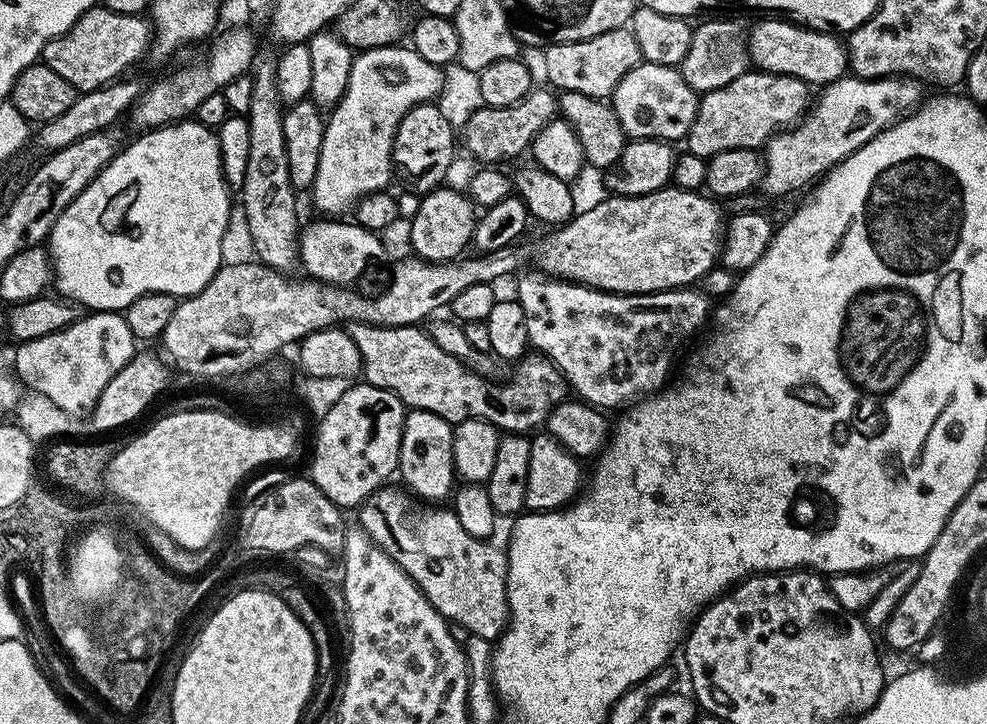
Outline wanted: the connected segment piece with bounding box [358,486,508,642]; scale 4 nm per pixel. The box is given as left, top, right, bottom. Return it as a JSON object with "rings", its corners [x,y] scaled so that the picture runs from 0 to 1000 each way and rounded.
{"rings":[[[390,671],[381,675],[376,685],[371,686],[364,698],[364,728],[371,732],[371,738],[432,820],[436,837],[448,848],[455,863],[470,865],[475,878],[492,881],[499,887],[507,883],[507,877],[515,865],[515,764],[510,756],[502,757],[497,744],[485,746],[480,738],[472,738],[468,732],[468,721],[464,721],[462,709],[454,699],[439,699],[434,693],[427,693],[418,688],[408,673]]]}

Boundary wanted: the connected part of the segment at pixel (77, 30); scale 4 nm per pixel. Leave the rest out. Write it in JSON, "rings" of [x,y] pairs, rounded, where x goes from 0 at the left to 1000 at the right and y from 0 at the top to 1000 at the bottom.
{"rings":[[[98,8],[87,14],[87,19],[83,19],[79,30],[75,30],[75,36],[71,36],[71,41],[47,58],[43,73],[43,87],[51,91],[51,97],[55,97],[62,108],[67,108],[67,113],[71,113],[71,119],[75,119],[78,128],[97,126],[104,116],[112,116],[123,109],[129,101],[126,98],[133,88],[140,87],[145,77],[149,79],[154,64],[154,54],[155,36],[145,21],[116,19],[116,14]]]}

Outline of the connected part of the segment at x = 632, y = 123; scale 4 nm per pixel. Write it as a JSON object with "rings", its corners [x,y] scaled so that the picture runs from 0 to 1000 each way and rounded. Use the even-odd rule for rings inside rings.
{"rings":[[[649,86],[620,127],[620,151],[630,169],[633,189],[641,193],[692,195],[699,174],[703,174],[705,153],[709,145],[707,130],[698,119],[688,93],[667,91]]]}

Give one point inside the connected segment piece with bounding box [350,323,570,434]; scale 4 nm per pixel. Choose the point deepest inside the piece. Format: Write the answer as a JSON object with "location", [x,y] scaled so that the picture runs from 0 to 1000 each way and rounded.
{"location":[410,499]}

